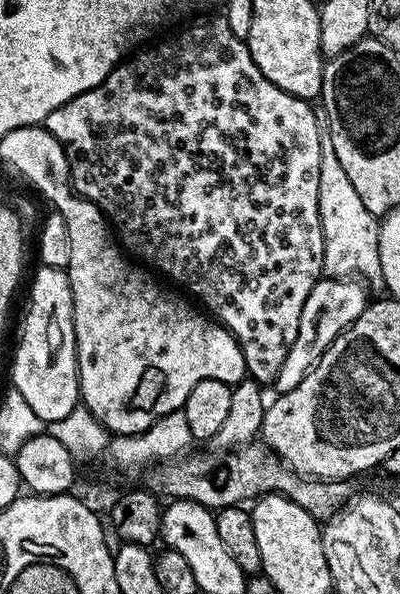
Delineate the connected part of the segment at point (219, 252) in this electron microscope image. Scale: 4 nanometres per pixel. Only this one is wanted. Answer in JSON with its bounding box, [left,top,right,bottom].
[45,17,324,385]

